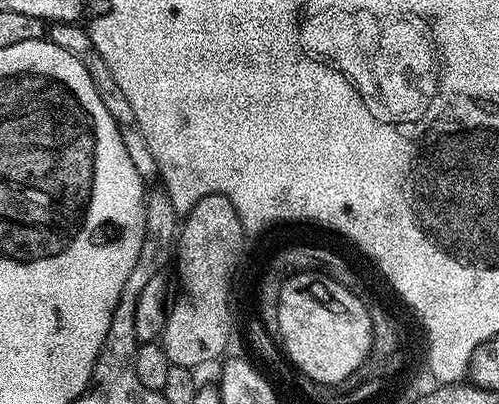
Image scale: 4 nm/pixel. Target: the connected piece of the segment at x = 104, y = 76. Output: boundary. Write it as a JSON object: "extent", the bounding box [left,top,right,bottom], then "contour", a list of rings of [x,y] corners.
{"extent":[48,22,158,182],"contour":[[[74,22],[53,23],[49,27],[48,38],[55,47],[68,50],[71,56],[77,58],[79,64],[84,66],[87,79],[90,79],[93,84],[95,95],[100,98],[101,104],[107,107],[110,120],[116,122],[119,143],[124,146],[126,158],[132,162],[135,175],[141,177],[144,182],[150,182],[150,179],[157,177],[158,163],[151,150],[148,149],[147,140],[139,130],[132,106],[129,105],[128,98],[124,97],[124,92],[120,86],[116,84],[104,58],[100,57],[100,52],[92,46],[89,31],[78,26],[80,25]]]}

